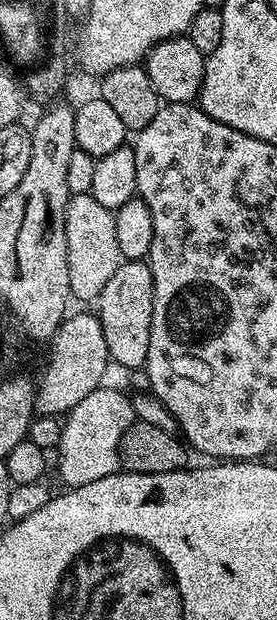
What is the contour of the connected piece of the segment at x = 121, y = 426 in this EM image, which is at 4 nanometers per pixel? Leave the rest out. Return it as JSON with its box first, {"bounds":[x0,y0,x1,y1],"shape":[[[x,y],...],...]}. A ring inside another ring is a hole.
{"bounds":[56,389,136,487],"shape":[[[106,389],[88,392],[88,396],[84,396],[84,400],[80,400],[80,404],[65,415],[56,457],[58,474],[67,482],[67,487],[92,484],[92,480],[104,480],[104,476],[119,473],[120,436],[124,436],[124,432],[136,421],[134,403],[120,391]]]}

